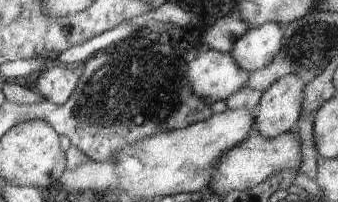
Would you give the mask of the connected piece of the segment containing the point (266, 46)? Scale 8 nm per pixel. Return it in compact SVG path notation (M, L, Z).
M268 22L250 28L234 43L229 54L247 72L262 69L270 63L283 44L283 27Z

